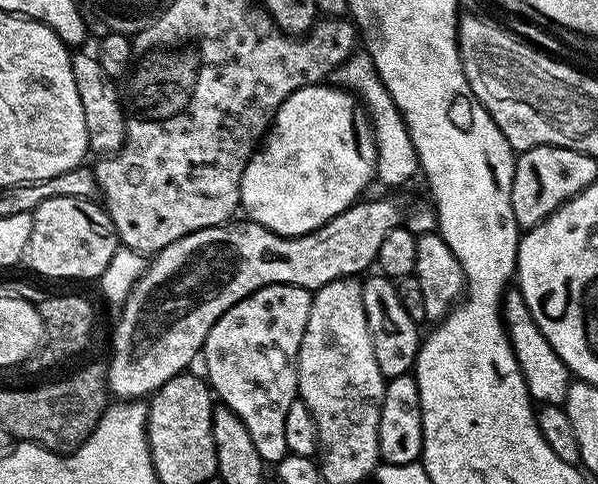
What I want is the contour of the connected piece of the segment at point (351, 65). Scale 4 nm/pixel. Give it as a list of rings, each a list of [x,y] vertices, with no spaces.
[[[356,51],[332,74],[332,81],[339,89],[348,89],[362,102],[374,127],[374,142],[378,148],[377,180],[386,185],[406,185],[415,176],[419,176],[418,156],[416,147],[412,147],[412,139],[408,135],[408,127],[396,107],[392,103],[392,95],[388,87],[380,79],[376,71],[376,63],[365,51]]]

